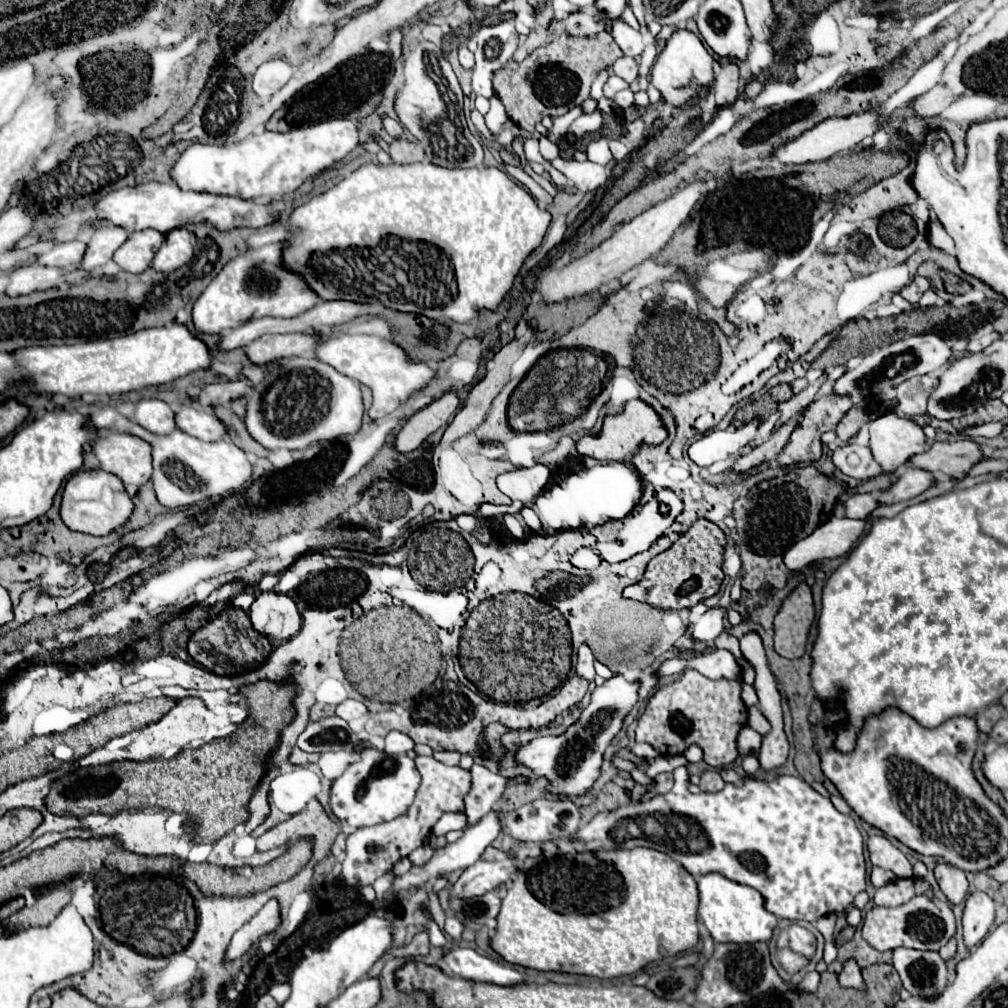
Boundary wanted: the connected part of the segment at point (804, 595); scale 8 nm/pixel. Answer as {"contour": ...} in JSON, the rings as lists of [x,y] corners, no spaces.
{"contour":[[[801,584],[795,588],[793,594],[785,598],[781,610],[775,616],[777,650],[785,656],[803,652],[813,622],[815,622],[815,606],[811,590],[807,588],[807,584]]]}

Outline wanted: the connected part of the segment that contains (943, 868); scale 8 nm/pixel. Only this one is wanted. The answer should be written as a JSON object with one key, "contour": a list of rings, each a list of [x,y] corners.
{"contour":[[[937,862],[935,878],[939,882],[941,892],[949,898],[951,904],[959,904],[965,900],[967,890],[969,890],[969,882],[967,882],[967,876],[961,868],[955,868],[947,862]]]}

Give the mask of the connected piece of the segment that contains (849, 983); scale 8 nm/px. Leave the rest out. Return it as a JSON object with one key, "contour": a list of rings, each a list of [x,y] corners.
{"contour":[[[855,958],[845,960],[843,970],[841,970],[841,974],[839,974],[839,984],[841,984],[843,988],[855,988],[855,990],[865,990],[865,988],[867,988],[867,986],[865,986],[865,980],[863,980],[863,976],[861,976],[861,968],[859,968],[859,964],[857,964]]]}

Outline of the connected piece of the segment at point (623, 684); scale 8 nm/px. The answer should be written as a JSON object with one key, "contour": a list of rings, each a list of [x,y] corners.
{"contour":[[[619,672],[613,674],[605,680],[605,684],[595,686],[589,696],[589,704],[581,708],[579,718],[571,726],[567,726],[565,732],[555,736],[537,736],[527,744],[517,746],[513,760],[521,766],[531,768],[537,778],[543,778],[547,782],[545,794],[551,794],[559,800],[575,800],[589,794],[601,774],[603,754],[607,746],[611,746],[615,736],[621,732],[627,714],[635,708],[639,700],[639,688],[641,682],[637,678],[629,680]]]}

